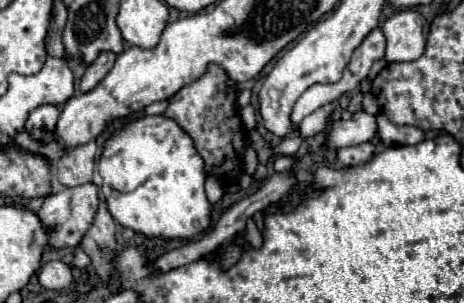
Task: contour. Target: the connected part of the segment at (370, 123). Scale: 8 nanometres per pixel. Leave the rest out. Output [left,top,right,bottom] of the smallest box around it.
[326,111,378,149]

